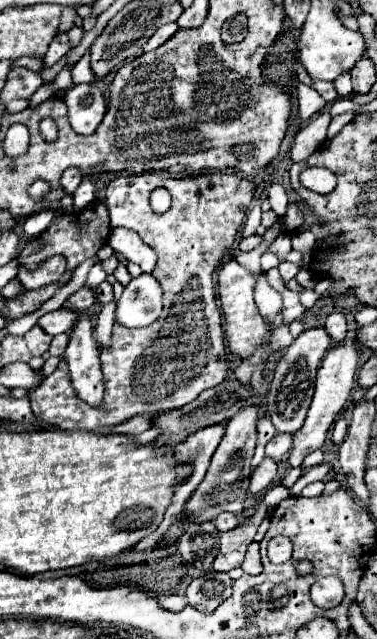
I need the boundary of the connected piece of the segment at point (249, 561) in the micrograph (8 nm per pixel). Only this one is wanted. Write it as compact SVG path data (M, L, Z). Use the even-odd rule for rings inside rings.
M251 543L251 545L249 545L241 569L243 569L247 575L259 575L259 573L263 573L259 543Z

